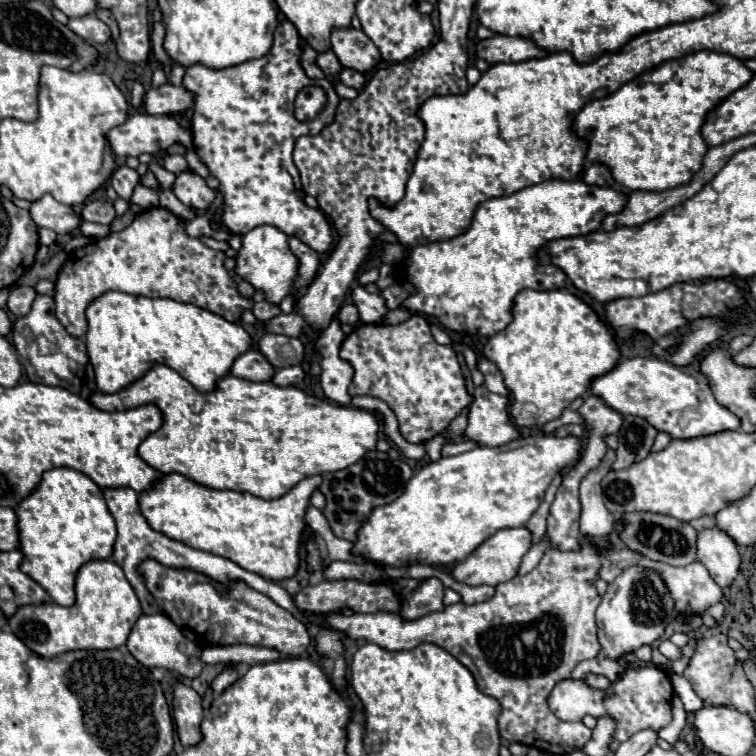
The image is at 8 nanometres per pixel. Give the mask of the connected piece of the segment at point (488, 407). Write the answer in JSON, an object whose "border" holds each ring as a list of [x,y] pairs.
{"border":[[[484,384],[476,388],[476,398],[470,406],[466,436],[484,446],[504,446],[520,436],[510,412],[510,398],[490,392]]]}

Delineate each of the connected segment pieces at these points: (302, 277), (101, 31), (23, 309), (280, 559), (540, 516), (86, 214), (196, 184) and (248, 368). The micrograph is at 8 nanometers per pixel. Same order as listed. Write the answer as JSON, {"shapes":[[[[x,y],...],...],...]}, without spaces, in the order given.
{"shapes":[[[[296,236],[290,238],[290,248],[292,252],[298,256],[300,260],[300,270],[298,270],[298,278],[296,278],[296,288],[308,286],[316,274],[316,270],[320,268],[320,254],[316,250],[312,250],[310,246],[306,246],[304,242],[300,242]]],[[[94,14],[70,18],[68,28],[90,44],[104,44],[106,40],[110,40],[110,28],[102,20],[98,20]]],[[[18,286],[10,292],[8,296],[8,310],[20,318],[20,316],[26,316],[32,308],[32,302],[34,298],[38,296],[38,292],[32,288],[32,286]]],[[[168,474],[140,494],[140,510],[148,524],[168,538],[228,558],[248,572],[278,582],[292,578],[298,572],[300,544],[306,528],[304,516],[310,506],[310,496],[320,482],[321,475],[310,476],[298,482],[282,498],[264,500],[248,492],[212,490],[182,474]]],[[[556,476],[556,478],[552,480],[550,488],[546,490],[546,496],[544,496],[540,508],[532,514],[530,522],[526,524],[526,528],[530,528],[530,532],[532,532],[532,536],[534,536],[534,542],[538,542],[538,540],[546,534],[546,518],[548,518],[548,510],[550,510],[550,506],[552,506],[552,500],[554,500],[554,494],[556,494],[560,482],[562,482],[560,476]]],[[[104,200],[88,202],[88,204],[82,208],[82,218],[84,218],[84,220],[94,222],[94,214],[96,214],[96,218],[98,218],[98,224],[110,224],[110,222],[116,218],[116,212],[114,212],[112,202],[104,202]]],[[[188,170],[176,176],[172,192],[182,204],[192,206],[196,210],[206,210],[214,202],[214,192],[206,186],[206,180]]],[[[248,350],[236,358],[230,374],[252,382],[266,382],[276,374],[276,368],[258,350]]]]}

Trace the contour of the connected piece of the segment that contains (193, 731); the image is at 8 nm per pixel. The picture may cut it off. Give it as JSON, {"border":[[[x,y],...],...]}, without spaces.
{"border":[[[178,684],[174,688],[174,700],[172,700],[172,710],[174,710],[174,722],[176,722],[176,732],[184,748],[196,746],[202,740],[200,732],[200,722],[202,722],[202,704],[198,692],[194,692],[190,686]]]}

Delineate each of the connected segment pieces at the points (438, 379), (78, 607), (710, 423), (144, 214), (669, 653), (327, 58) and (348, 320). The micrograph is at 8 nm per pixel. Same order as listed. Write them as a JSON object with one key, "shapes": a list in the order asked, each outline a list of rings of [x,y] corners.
{"shapes":[[[[414,314],[402,324],[388,326],[388,324],[360,324],[354,328],[350,336],[340,346],[340,358],[346,360],[354,368],[354,378],[348,388],[350,396],[366,394],[384,400],[390,410],[396,414],[400,424],[400,434],[414,444],[424,444],[438,434],[448,430],[448,424],[472,402],[472,396],[466,392],[464,376],[460,370],[458,354],[452,346],[442,346],[434,340],[430,332],[430,324],[424,316]]],[[[92,560],[76,576],[76,604],[70,608],[58,604],[22,606],[10,620],[10,630],[38,656],[54,658],[70,650],[112,650],[126,644],[128,634],[142,608],[124,570],[112,560]]],[[[658,358],[620,360],[612,372],[596,378],[590,390],[594,396],[600,396],[610,408],[618,410],[620,414],[640,416],[648,420],[658,432],[670,434],[670,438],[688,440],[740,428],[740,420],[714,400],[714,394],[704,380],[696,380],[682,368]]],[[[154,206],[142,210],[122,232],[108,234],[68,254],[56,280],[56,318],[76,338],[88,330],[86,308],[104,292],[118,290],[134,296],[172,298],[210,310],[228,322],[238,322],[244,310],[254,306],[252,298],[238,292],[236,282],[224,268],[226,254],[208,248],[200,238],[186,234],[186,222],[170,210]]],[[[662,640],[662,644],[658,646],[658,650],[660,650],[668,660],[678,660],[678,658],[682,658],[682,650],[680,650],[676,644],[672,644],[670,640]]],[[[332,50],[320,54],[318,60],[316,60],[316,64],[324,70],[326,76],[332,76],[332,78],[336,78],[342,72],[342,64],[340,64],[340,60],[336,58],[336,54]]],[[[346,304],[346,306],[342,306],[340,308],[340,312],[338,312],[338,320],[342,322],[342,324],[356,324],[358,320],[360,320],[360,316],[358,316],[358,308],[354,306],[354,304]]]]}

